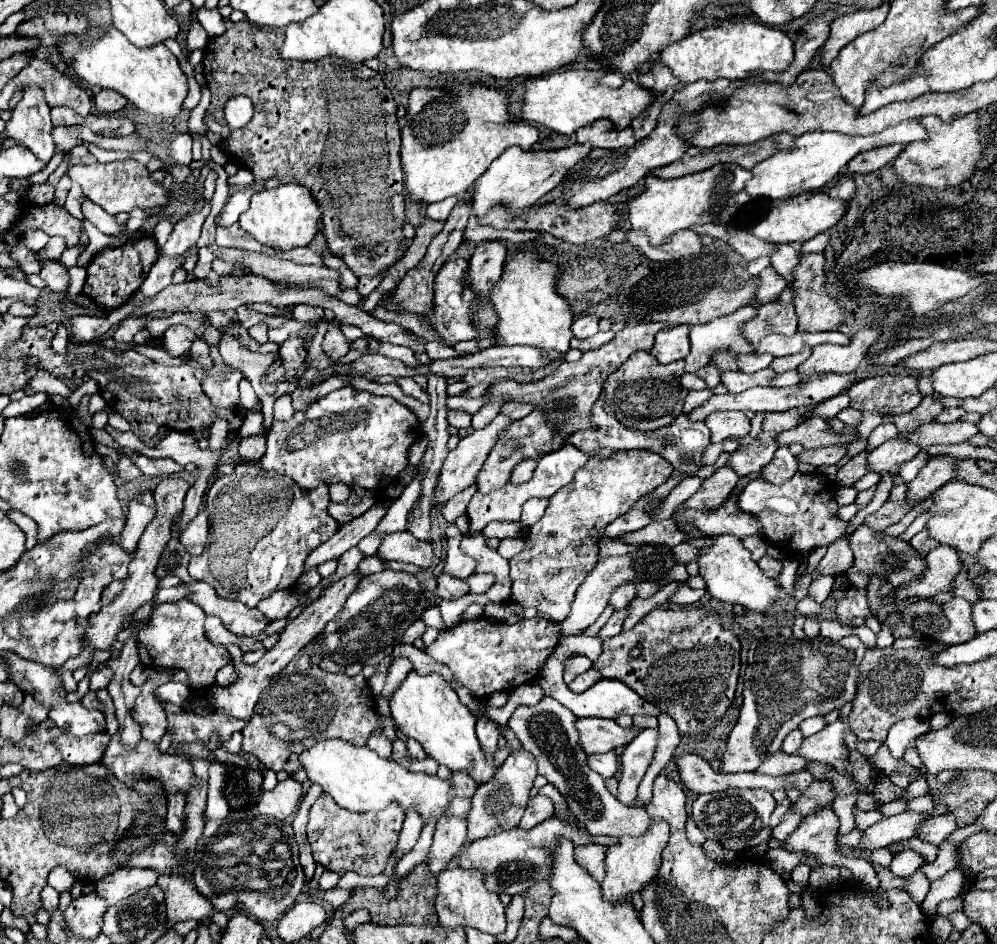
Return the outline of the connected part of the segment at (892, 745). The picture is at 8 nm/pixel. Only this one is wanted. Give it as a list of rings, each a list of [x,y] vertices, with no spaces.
[[[911,718],[911,720],[901,720],[895,726],[891,726],[889,736],[885,740],[887,748],[891,750],[891,756],[901,760],[905,748],[919,736],[929,732],[929,720],[921,720],[921,718]]]

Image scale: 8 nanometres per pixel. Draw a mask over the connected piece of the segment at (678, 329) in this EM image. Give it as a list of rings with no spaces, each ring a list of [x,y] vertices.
[[[669,326],[655,334],[655,346],[649,350],[661,364],[681,360],[689,354],[689,326]]]

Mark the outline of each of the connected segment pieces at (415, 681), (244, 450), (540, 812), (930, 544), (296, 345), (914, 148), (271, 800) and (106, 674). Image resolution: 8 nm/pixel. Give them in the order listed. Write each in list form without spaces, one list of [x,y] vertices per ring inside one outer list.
[[[411,670],[401,686],[391,694],[389,704],[397,728],[405,736],[415,738],[433,760],[447,766],[451,772],[467,770],[477,782],[489,782],[495,776],[497,768],[493,756],[487,756],[479,748],[479,740],[475,736],[475,716],[471,716],[471,712],[459,702],[455,690],[441,674],[431,672],[421,676]]]
[[[257,434],[257,436],[243,438],[241,440],[241,446],[239,446],[239,454],[245,460],[257,462],[265,454],[265,434]]]
[[[537,794],[535,798],[531,798],[531,800],[529,800],[527,810],[525,810],[525,814],[523,814],[523,818],[521,818],[521,824],[519,824],[519,826],[521,826],[523,830],[531,830],[533,826],[537,826],[537,824],[545,822],[547,818],[551,818],[551,816],[553,816],[553,812],[555,812],[555,808],[553,808],[551,798]]]
[[[921,530],[919,534],[915,534],[915,536],[911,538],[911,542],[909,542],[909,544],[911,544],[911,548],[913,548],[913,550],[917,550],[923,558],[925,558],[933,548],[937,548],[937,546],[939,546],[939,544],[937,544],[937,540],[931,540],[931,538],[929,538],[927,530]]]
[[[289,336],[283,344],[281,344],[281,350],[279,350],[279,356],[283,360],[283,368],[287,372],[293,372],[297,370],[305,358],[307,358],[307,350],[305,350],[305,342],[299,338],[299,336]]]
[[[967,114],[955,118],[953,122],[943,122],[937,116],[923,116],[921,126],[931,130],[931,136],[923,142],[911,142],[893,162],[895,172],[909,184],[923,184],[929,188],[951,188],[959,186],[973,176],[975,164],[981,160],[979,142],[979,120],[977,114]]]
[[[287,778],[279,782],[271,792],[263,792],[259,796],[257,810],[277,820],[285,820],[297,812],[299,800],[301,800],[301,784],[293,778]]]
[[[109,668],[93,670],[93,672],[89,674],[89,688],[91,688],[93,692],[97,692],[97,690],[101,690],[101,688],[107,688],[111,678],[113,678],[113,674],[111,674]]]

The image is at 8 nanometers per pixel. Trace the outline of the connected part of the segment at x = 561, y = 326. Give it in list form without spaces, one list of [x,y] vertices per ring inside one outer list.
[[[515,252],[511,256],[511,260],[505,262],[501,278],[491,288],[491,302],[499,314],[499,322],[495,326],[499,344],[527,344],[527,346],[537,346],[537,348],[545,348],[545,350],[549,350],[549,348],[569,350],[569,340],[573,338],[573,332],[571,332],[573,312],[571,312],[567,298],[557,292],[559,274],[561,274],[561,270],[555,264],[541,260],[535,252]]]

